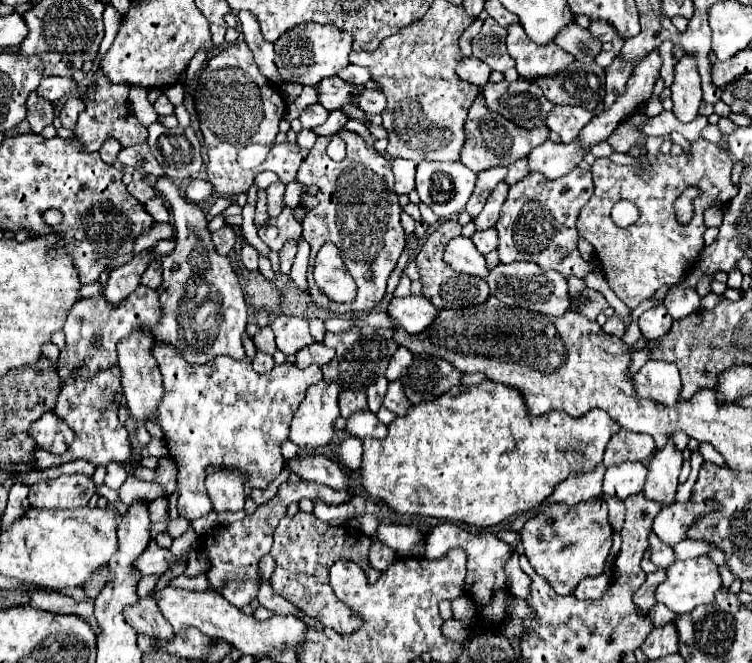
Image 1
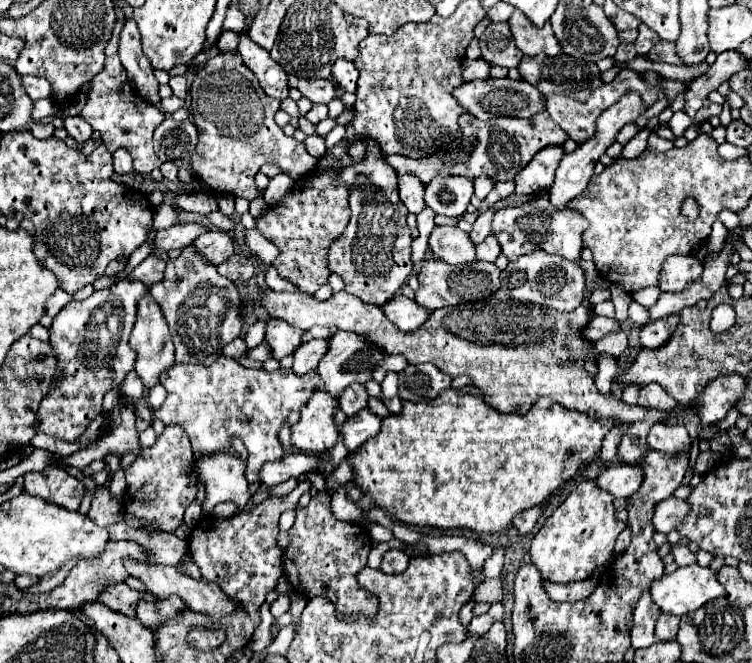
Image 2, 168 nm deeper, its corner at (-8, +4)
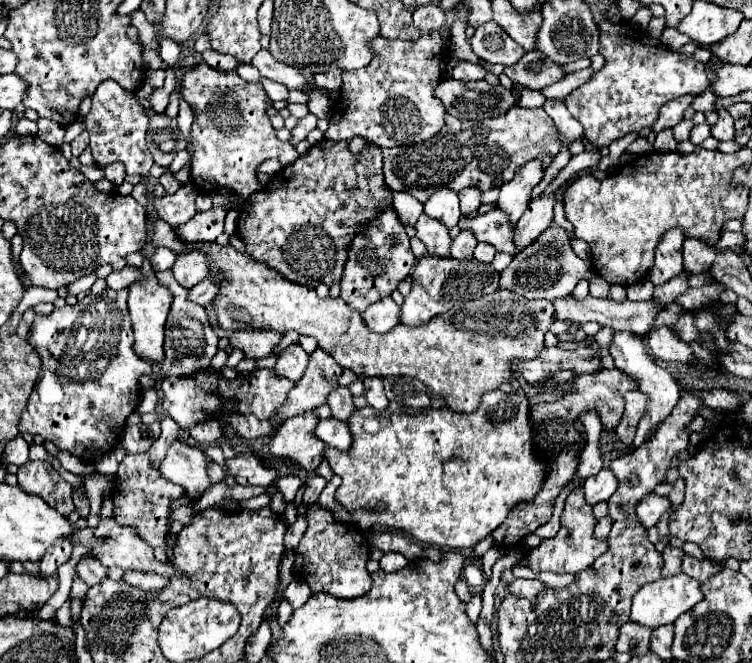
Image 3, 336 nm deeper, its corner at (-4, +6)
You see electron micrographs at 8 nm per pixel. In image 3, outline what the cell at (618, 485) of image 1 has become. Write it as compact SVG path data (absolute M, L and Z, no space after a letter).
M602 468L596 476L590 476L586 478L584 482L584 498L590 506L598 504L598 502L606 502L618 488L618 480L616 476L608 470L608 468Z

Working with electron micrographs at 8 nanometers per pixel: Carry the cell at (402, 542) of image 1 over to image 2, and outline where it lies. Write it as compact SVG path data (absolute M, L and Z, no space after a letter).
M372 524L372 526L370 526L370 536L372 536L372 540L374 540L376 544L378 544L378 542L388 542L388 540L394 538L392 530L388 530L388 528L380 526L380 524Z

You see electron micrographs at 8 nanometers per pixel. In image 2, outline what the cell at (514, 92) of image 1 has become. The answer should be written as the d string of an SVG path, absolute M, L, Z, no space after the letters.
M486 78L486 80L474 80L464 82L460 88L454 90L454 98L460 106L466 108L468 114L476 116L478 120L490 120L494 116L514 116L514 118L532 118L534 114L542 112L546 108L544 96L528 82L524 80L510 80L510 78Z

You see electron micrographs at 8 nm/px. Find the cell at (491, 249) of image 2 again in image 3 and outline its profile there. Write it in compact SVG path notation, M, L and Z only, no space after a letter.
M478 244L476 246L476 250L474 250L474 258L478 260L478 262L484 262L484 264L490 264L492 260L494 260L494 254L496 254L496 250L494 250L494 246L490 246L490 244Z

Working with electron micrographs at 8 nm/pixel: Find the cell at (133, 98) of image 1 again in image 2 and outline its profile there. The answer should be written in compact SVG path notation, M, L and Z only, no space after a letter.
M126 18L126 24L120 32L120 60L128 72L128 78L134 90L150 104L158 104L160 102L158 80L154 76L154 68L150 60L142 52L140 32L134 18Z

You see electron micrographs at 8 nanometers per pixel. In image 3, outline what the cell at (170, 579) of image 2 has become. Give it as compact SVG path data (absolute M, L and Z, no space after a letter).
M106 498L104 504L102 504L102 508L100 508L100 524L98 524L98 528L94 530L94 534L96 534L98 538L104 538L104 544L92 548L92 554L94 554L106 568L110 568L110 566L120 566L120 568L124 568L124 570L142 570L142 572L154 570L154 572L158 572L158 574L162 574L162 576L166 576L166 578L178 576L170 562L168 562L168 564L156 562L156 558L154 558L154 554L152 554L152 546L138 536L138 530L136 530L136 528L124 528L124 526L118 526L118 524L116 524L116 520L114 520L114 516L112 516L112 508L114 508L114 506L112 506L112 500Z

